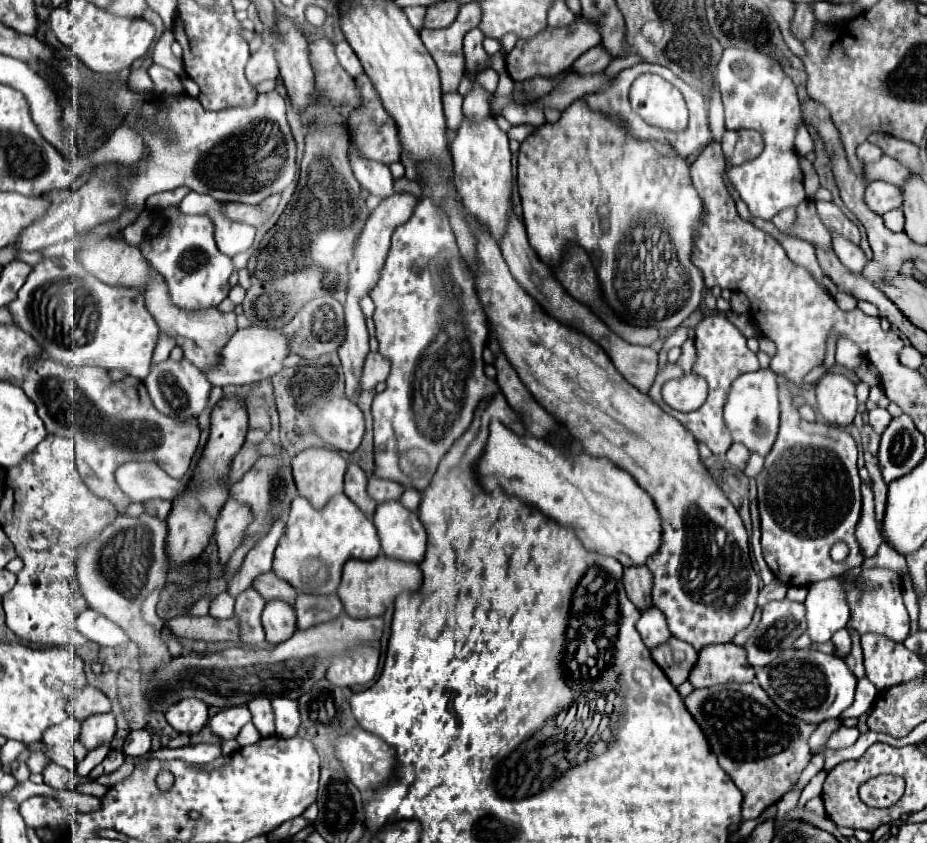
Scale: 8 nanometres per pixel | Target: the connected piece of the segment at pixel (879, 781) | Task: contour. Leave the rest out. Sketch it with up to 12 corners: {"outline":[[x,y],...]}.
{"outline":[[880,775],[860,787],[870,807],[890,807],[904,793],[900,775]]}

